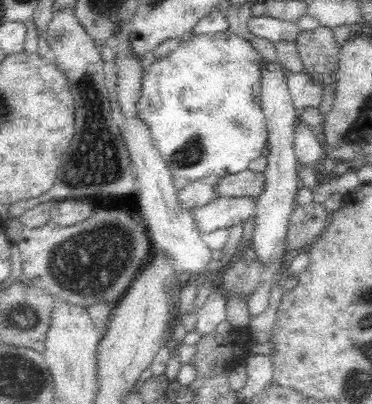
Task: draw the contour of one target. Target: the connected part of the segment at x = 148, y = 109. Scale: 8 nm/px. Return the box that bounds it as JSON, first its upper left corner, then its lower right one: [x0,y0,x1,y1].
[138,30,268,181]

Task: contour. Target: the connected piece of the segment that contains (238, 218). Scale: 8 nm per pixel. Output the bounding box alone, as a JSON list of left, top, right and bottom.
[192,197,257,233]

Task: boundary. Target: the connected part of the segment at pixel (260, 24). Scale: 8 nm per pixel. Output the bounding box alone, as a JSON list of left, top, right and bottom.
[248,14,300,44]

